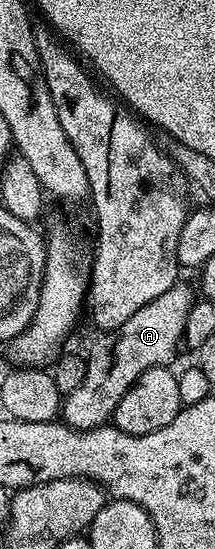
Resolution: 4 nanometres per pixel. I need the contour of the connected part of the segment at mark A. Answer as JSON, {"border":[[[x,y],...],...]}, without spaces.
{"border":[[[177,282],[161,298],[153,298],[149,306],[141,306],[125,326],[121,326],[117,331],[110,334],[100,335],[99,341],[91,348],[91,353],[86,353],[87,369],[85,370],[85,382],[73,390],[73,394],[62,397],[61,400],[61,420],[71,428],[76,428],[78,432],[87,432],[91,428],[102,428],[114,417],[117,410],[117,402],[125,398],[125,394],[137,382],[137,378],[150,368],[162,368],[170,365],[171,359],[178,354],[179,348],[183,344],[183,331],[185,330],[185,318],[189,318],[189,310],[195,305],[197,292],[194,287]]]}

